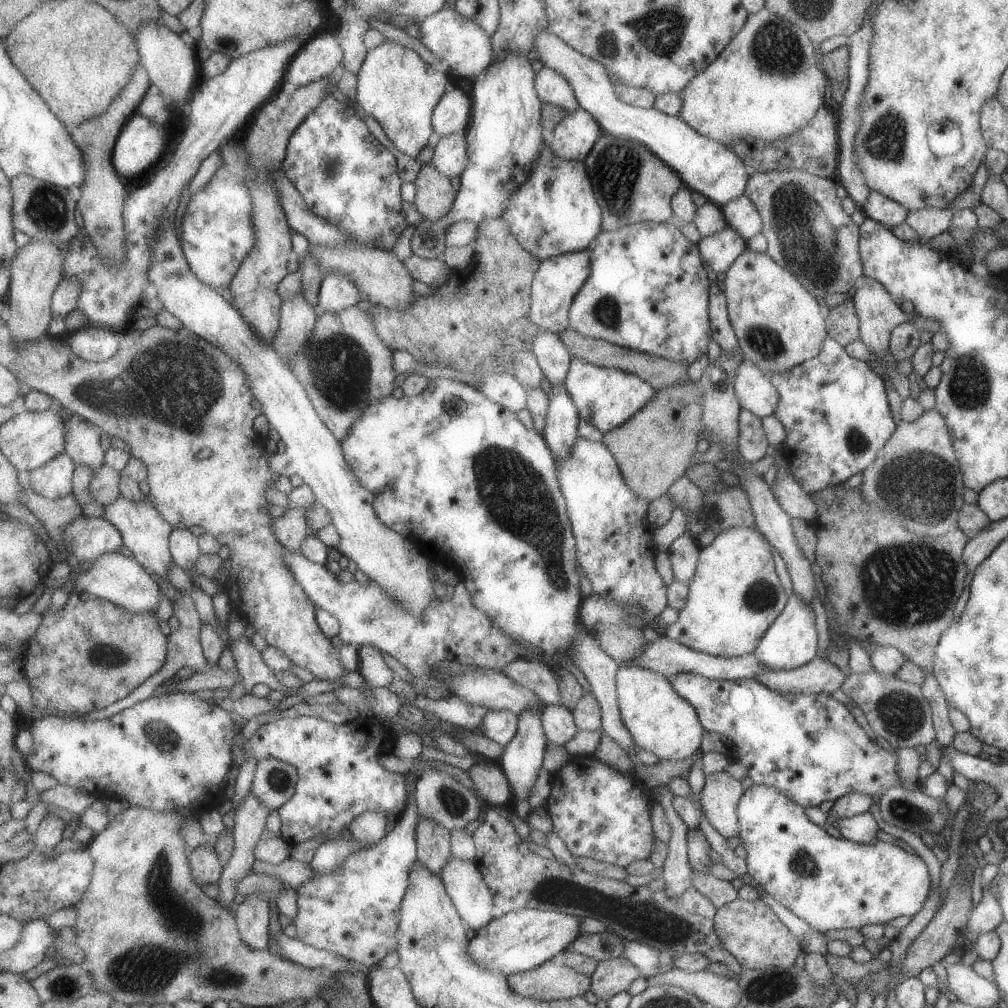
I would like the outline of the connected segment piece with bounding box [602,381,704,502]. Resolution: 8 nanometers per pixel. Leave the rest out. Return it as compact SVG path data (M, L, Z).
M690 381L682 386L668 386L656 391L656 398L647 404L637 415L620 427L604 433L602 442L614 454L623 472L627 484L632 492L644 500L652 502L667 494L668 490L688 471L691 466L692 456L697 452L698 441L701 440L700 433L704 431L702 426L702 388L699 382Z

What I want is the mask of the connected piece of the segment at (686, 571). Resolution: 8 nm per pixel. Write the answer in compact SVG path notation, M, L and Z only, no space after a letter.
M685 532L672 542L668 555L670 562L672 562L675 580L690 583L698 567L701 550L698 540L688 536L688 532Z

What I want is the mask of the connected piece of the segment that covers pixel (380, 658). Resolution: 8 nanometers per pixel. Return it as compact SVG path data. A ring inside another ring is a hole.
M365 645L360 650L360 673L366 683L373 688L388 687L398 680L398 675L386 662L382 650L376 646Z

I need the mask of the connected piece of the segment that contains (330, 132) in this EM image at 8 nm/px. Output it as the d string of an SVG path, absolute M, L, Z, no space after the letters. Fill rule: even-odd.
M328 94L323 104L300 126L292 138L289 150L284 171L302 192L316 215L330 220L344 232L350 232L373 248L394 251L406 228L410 226L408 218L404 216L403 182L398 168L398 156L374 136L370 126L359 116L355 103L341 102L334 94Z

